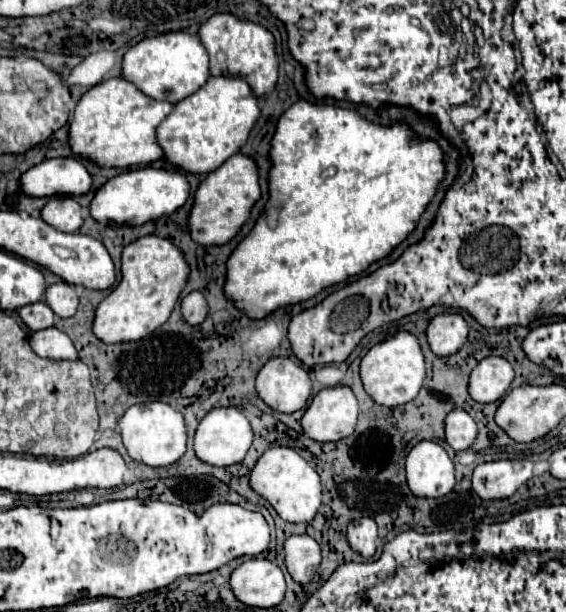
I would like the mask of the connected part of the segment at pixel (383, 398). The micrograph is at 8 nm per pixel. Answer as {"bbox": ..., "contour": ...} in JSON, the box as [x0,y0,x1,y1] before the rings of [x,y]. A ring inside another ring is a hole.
{"bbox":[361,331,425,407],"contour":[[[399,331],[387,341],[373,345],[361,359],[361,379],[367,395],[385,407],[401,407],[417,397],[425,379],[425,357],[419,341],[409,331]]]}

